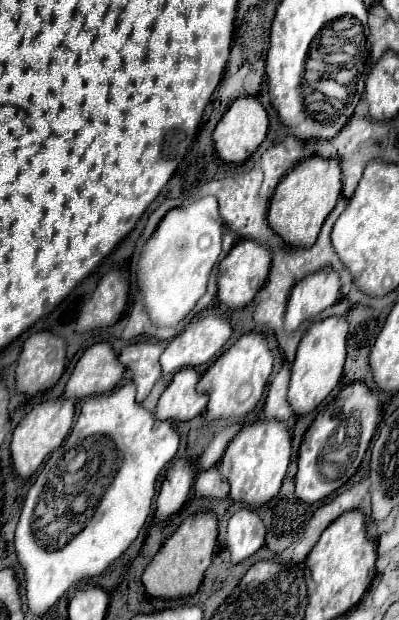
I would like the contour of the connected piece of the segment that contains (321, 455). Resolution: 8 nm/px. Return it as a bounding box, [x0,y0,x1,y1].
[295,382,379,502]

